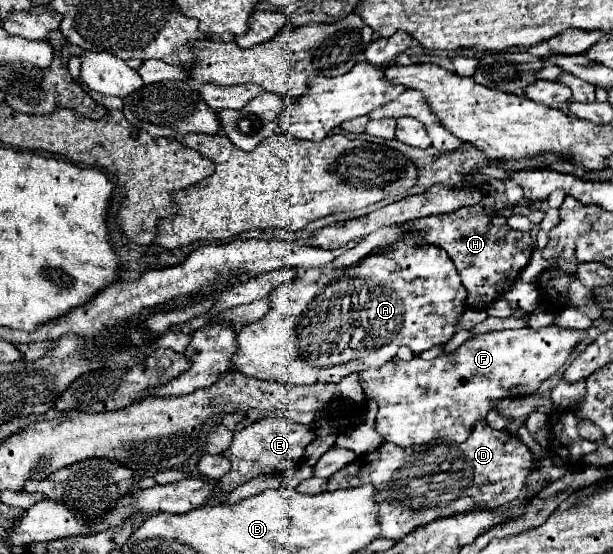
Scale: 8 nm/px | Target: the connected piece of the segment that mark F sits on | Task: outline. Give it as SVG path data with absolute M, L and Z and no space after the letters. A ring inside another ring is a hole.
M530 326L526 328L520 328L520 330L496 330L496 332L486 332L486 334L476 334L472 336L470 340L466 340L458 350L450 352L450 354L440 354L438 358L434 360L422 360L422 358L412 358L410 362L404 362L404 360L390 360L386 362L384 366L380 368L368 368L368 370L362 370L358 372L360 380L362 380L362 390L364 390L364 398L366 400L374 400L378 404L378 414L376 414L376 432L384 438L384 442L394 442L402 448L408 448L408 446L420 446L420 444L428 444L430 440L436 440L436 438L446 438L446 440L452 440L452 442L464 442L468 438L468 434L472 434L474 430L474 424L484 420L486 414L494 408L494 402L496 400L502 400L502 398L510 398L510 396L530 396L538 390L538 386L550 378L552 374L556 374L558 368L562 368L566 364L566 360L570 358L570 352L572 348L586 336L584 330L566 330L566 328L558 328L558 326L546 326L546 328L540 328L540 330L534 330Z

